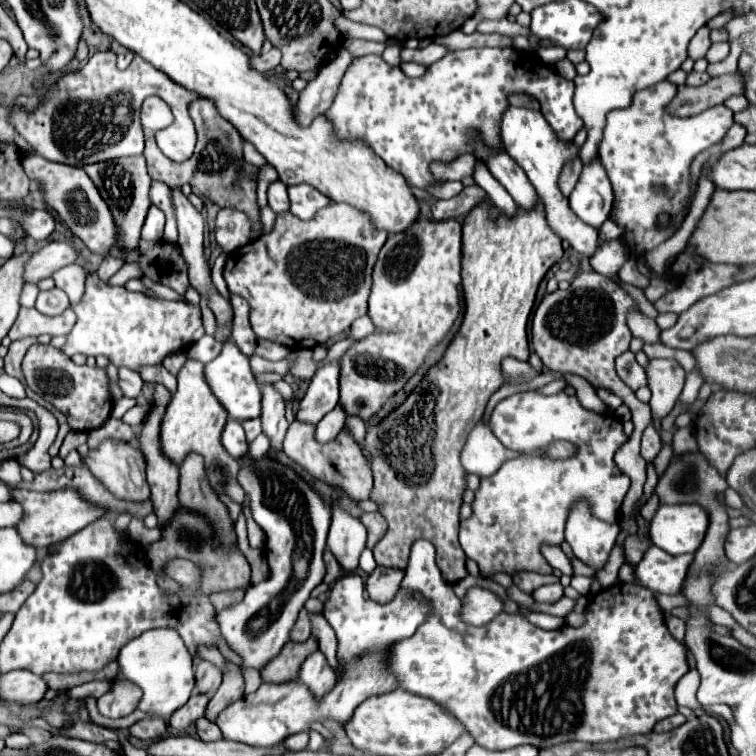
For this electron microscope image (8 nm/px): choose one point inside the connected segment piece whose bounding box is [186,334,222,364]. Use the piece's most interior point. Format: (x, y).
(207, 349)

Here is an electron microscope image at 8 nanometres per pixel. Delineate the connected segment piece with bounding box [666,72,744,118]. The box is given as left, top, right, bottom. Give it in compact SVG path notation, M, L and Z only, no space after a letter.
M742 72L726 74L708 80L704 86L692 88L692 86L678 86L676 98L666 106L666 112L670 116L688 118L694 114L700 114L716 104L722 104L730 96L744 94L744 76Z

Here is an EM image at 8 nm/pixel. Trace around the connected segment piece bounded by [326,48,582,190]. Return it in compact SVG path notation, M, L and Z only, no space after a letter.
M468 48L456 50L440 58L438 62L426 68L426 74L420 78L408 78L398 66L388 66L382 56L362 56L356 58L340 80L338 94L334 104L326 110L326 118L334 128L334 134L342 142L364 142L368 144L390 168L398 170L414 188L428 190L430 186L440 186L442 180L436 180L430 172L430 164L442 162L450 164L462 154L474 154L470 144L470 134L482 134L484 144L492 144L492 148L504 150L500 140L500 116L508 104L510 94L528 94L540 100L544 118L560 136L560 140L572 140L582 130L582 120L574 110L574 82L564 80L554 66L544 64L538 54L522 52L518 58L518 50L514 48Z

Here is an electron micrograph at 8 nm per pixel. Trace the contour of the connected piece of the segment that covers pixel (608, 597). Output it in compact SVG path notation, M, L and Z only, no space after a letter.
M428 540L414 542L412 552L410 552L410 562L406 568L406 576L404 576L400 588L404 588L404 592L420 592L426 600L432 600L432 616L428 616L428 620L424 620L424 624L414 632L414 636L392 644L392 652L388 652L388 666L392 668L392 676L396 676L396 682L402 690L408 690L412 694L420 694L420 696L432 698L438 704L444 704L444 708L448 708L464 724L464 728L474 736L476 744L480 744L488 750L506 750L506 748L514 748L520 744L532 744L536 748L546 748L546 746L556 746L556 744L562 744L568 740L610 742L610 740L618 740L618 738L638 734L638 732L646 734L652 730L652 726L658 720L676 714L674 688L676 688L678 680L690 670L688 648L668 632L668 628L664 624L662 608L658 606L654 592L650 592L646 588L640 588L634 584L614 584L614 586L598 592L594 596L592 604L586 608L586 624L582 628L562 626L560 630L552 630L552 632L538 630L520 614L506 614L506 612L500 612L500 616L496 616L496 620L490 620L488 626L472 628L470 624L464 624L464 620L460 620L460 600L456 598L454 590L442 580L442 574L434 560L434 546Z

